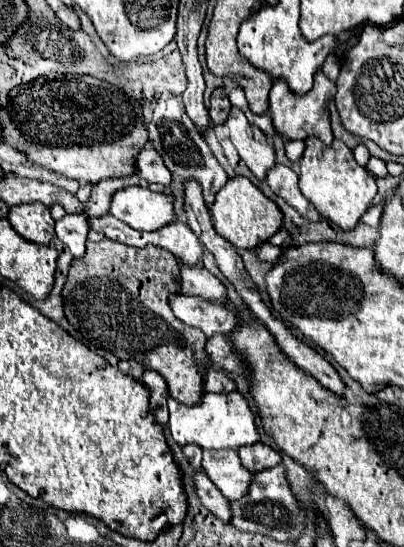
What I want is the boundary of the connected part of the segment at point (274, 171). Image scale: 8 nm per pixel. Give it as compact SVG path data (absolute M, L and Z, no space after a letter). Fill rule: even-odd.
M275 163L267 171L267 183L271 185L271 189L277 195L281 195L289 205L293 205L303 217L307 217L309 221L317 221L319 219L319 211L299 191L299 187L297 187L297 173L291 167Z

